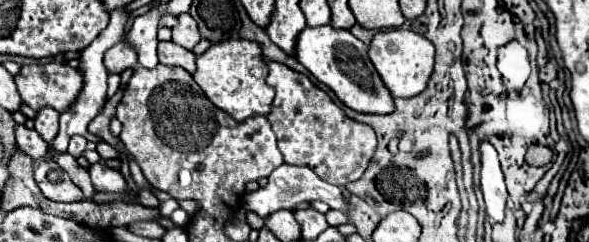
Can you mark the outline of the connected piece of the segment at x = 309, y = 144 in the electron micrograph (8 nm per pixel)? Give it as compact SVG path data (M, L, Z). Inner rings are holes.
M267 61L269 77L267 85L275 89L275 99L267 115L273 133L277 135L279 151L285 157L285 163L305 165L313 169L323 181L338 187L344 187L349 181L355 181L367 169L377 139L371 127L357 123L345 117L343 109L331 101L331 97L313 85L305 75L293 73L293 69Z

